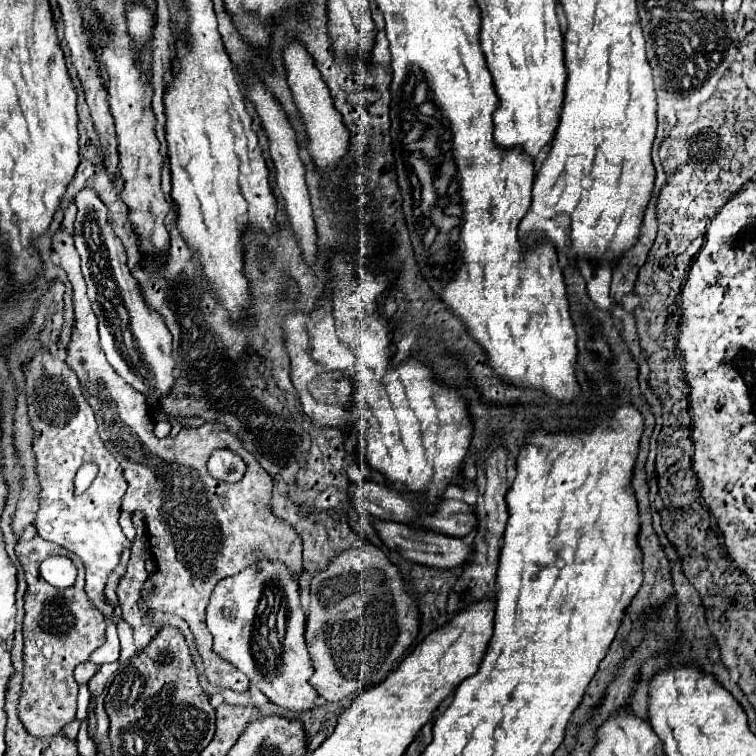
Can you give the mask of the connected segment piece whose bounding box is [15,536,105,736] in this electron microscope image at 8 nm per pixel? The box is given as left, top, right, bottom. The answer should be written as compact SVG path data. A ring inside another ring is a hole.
M33 538L29 542L19 540L15 546L17 558L25 570L27 578L27 592L25 592L25 620L23 620L23 638L25 638L25 650L23 650L23 690L21 690L21 700L19 700L19 718L23 726L33 734L33 736L53 736L61 732L61 728L73 720L75 710L77 710L77 682L73 678L73 670L77 664L87 662L89 654L97 650L103 640L105 640L105 620L99 610L91 606L91 602L85 596L85 568L83 562L73 554L67 552L67 548L61 548L57 544L51 544L43 538ZM49 556L67 556L75 566L77 566L77 580L69 588L55 588L49 582L41 578L39 564L49 558Z

